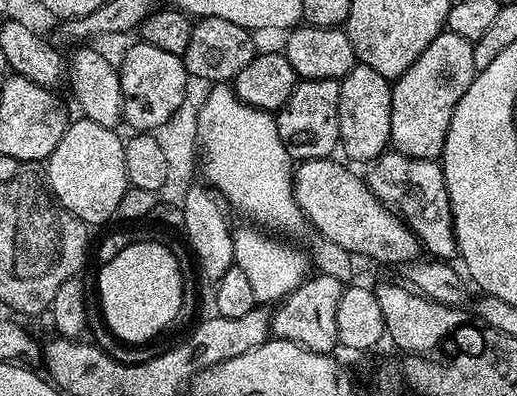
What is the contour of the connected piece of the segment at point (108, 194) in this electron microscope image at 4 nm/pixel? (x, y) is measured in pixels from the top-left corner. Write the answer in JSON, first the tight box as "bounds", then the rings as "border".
{"bounds":[45,117,128,228],"border":[[[83,117],[77,121],[67,125],[64,136],[60,136],[60,144],[56,144],[50,153],[45,163],[45,177],[57,205],[85,222],[87,227],[94,228],[115,217],[120,198],[128,187],[124,172],[123,139],[118,138],[117,129],[109,130]]]}

